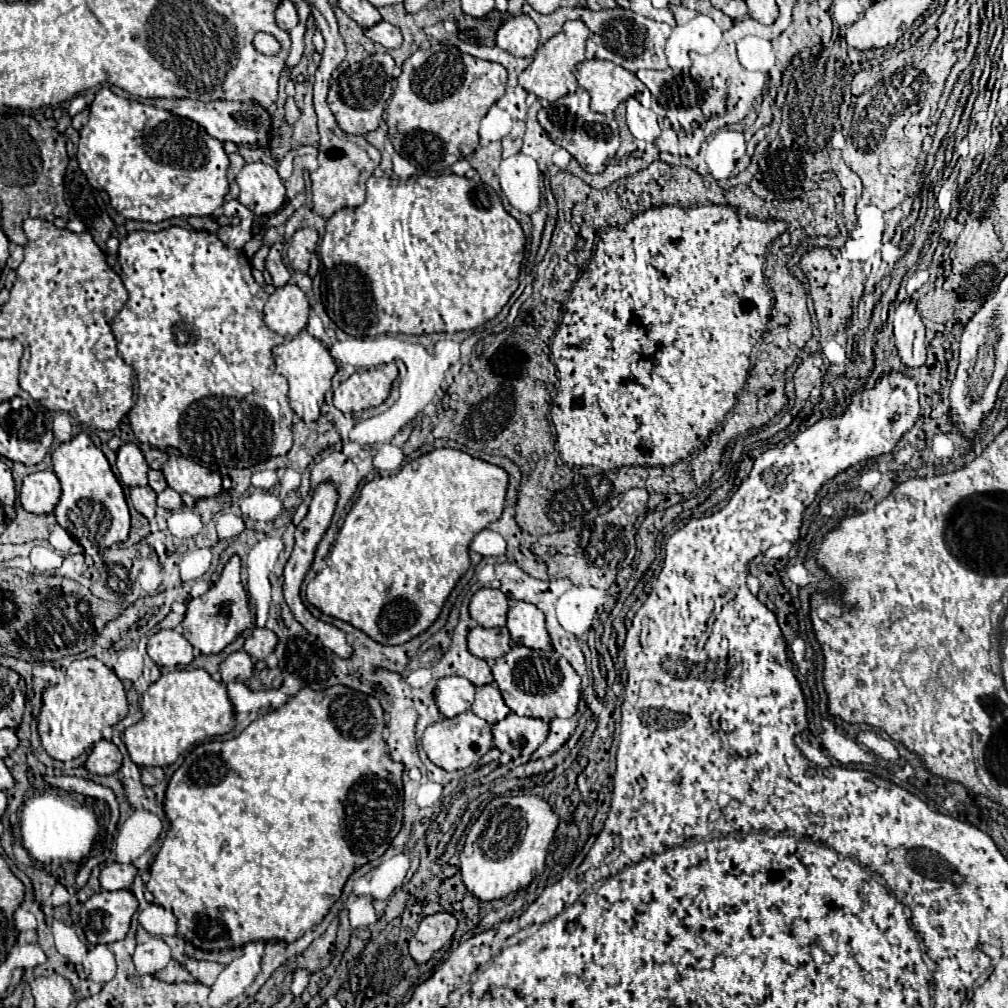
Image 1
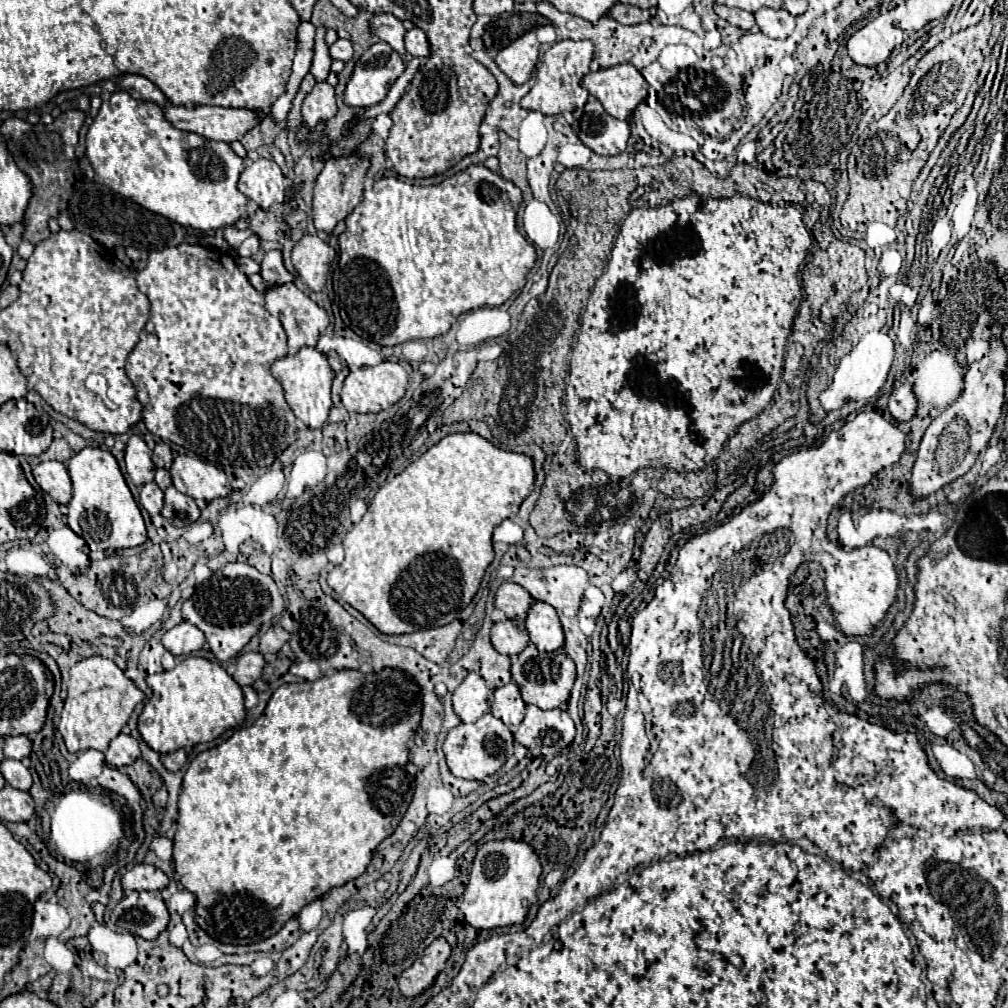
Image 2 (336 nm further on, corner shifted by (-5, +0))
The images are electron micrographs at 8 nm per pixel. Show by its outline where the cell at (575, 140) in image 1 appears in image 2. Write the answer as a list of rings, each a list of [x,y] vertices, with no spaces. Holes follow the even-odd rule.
[[[589,97],[579,121],[579,139],[597,155],[619,155],[627,147],[629,123],[605,113],[603,105]]]

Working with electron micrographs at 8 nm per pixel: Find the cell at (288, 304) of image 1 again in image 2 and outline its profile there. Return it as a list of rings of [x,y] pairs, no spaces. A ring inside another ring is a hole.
[[[293,283],[285,285],[275,285],[267,289],[265,293],[265,307],[271,315],[277,315],[285,333],[287,333],[287,343],[289,343],[289,355],[295,355],[301,347],[313,347],[319,339],[319,335],[327,329],[329,317],[323,307],[319,307],[315,301],[311,301],[301,289],[297,289]]]

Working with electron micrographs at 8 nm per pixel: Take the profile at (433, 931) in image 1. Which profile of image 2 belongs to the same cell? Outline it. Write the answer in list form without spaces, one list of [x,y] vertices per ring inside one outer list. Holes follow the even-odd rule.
[[[437,937],[425,951],[423,957],[417,959],[409,969],[405,969],[399,977],[399,989],[405,997],[415,997],[433,985],[439,971],[443,971],[451,953],[451,945],[447,939]]]

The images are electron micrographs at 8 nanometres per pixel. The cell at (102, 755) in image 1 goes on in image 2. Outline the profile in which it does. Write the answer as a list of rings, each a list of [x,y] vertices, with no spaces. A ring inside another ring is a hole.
[[[119,733],[107,747],[105,755],[105,763],[109,767],[123,767],[123,765],[131,765],[139,755],[139,743],[137,739],[133,739],[131,735],[123,735]]]

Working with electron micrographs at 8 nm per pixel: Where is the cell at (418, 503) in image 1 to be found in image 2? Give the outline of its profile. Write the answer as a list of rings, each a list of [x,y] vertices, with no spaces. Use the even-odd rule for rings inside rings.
[[[475,433],[447,435],[439,443],[435,443],[427,453],[423,453],[417,461],[413,461],[403,473],[393,477],[389,483],[385,483],[375,493],[375,497],[371,499],[369,509],[363,515],[363,519],[345,535],[345,539],[343,539],[345,561],[329,571],[327,583],[345,603],[355,607],[363,617],[367,617],[385,635],[403,635],[403,633],[415,633],[415,631],[421,631],[421,629],[431,629],[435,625],[437,627],[447,625],[447,623],[451,623],[459,615],[459,611],[463,607],[467,607],[471,603],[473,595],[479,589],[479,583],[481,583],[481,577],[483,577],[485,569],[493,561],[493,547],[491,547],[491,533],[493,533],[493,529],[497,527],[497,523],[513,517],[519,511],[521,501],[533,491],[533,483],[535,483],[535,471],[533,471],[531,457],[497,449],[487,439],[483,439],[483,437],[475,435]]]

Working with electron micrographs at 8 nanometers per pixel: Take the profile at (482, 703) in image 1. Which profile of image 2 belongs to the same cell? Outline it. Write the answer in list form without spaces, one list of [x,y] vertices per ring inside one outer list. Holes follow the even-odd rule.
[[[507,683],[507,685],[495,689],[491,713],[495,717],[501,717],[501,721],[505,721],[505,725],[519,725],[523,721],[525,707],[527,705],[523,703],[515,683]]]

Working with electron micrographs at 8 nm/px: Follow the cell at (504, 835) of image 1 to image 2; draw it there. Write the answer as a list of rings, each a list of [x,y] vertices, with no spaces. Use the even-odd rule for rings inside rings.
[[[493,839],[479,845],[471,863],[469,883],[465,887],[461,911],[475,929],[493,929],[523,923],[529,905],[537,901],[537,887],[541,877],[541,861],[535,849],[517,839]]]

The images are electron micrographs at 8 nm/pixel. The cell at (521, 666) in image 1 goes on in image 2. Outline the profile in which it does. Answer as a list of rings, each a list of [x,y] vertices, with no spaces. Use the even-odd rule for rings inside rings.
[[[529,643],[511,663],[511,677],[517,683],[523,701],[529,705],[537,705],[539,709],[557,709],[567,703],[575,683],[575,675],[575,663],[567,653],[543,653],[533,643]]]

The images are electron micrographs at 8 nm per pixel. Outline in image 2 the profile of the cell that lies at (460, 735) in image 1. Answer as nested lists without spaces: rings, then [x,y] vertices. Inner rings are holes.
[[[485,713],[475,723],[459,723],[453,727],[445,741],[443,741],[443,753],[447,759],[447,765],[455,777],[461,779],[485,779],[487,775],[493,775],[501,765],[507,761],[507,757],[513,753],[513,735],[503,725],[501,719],[493,717],[491,713]]]

